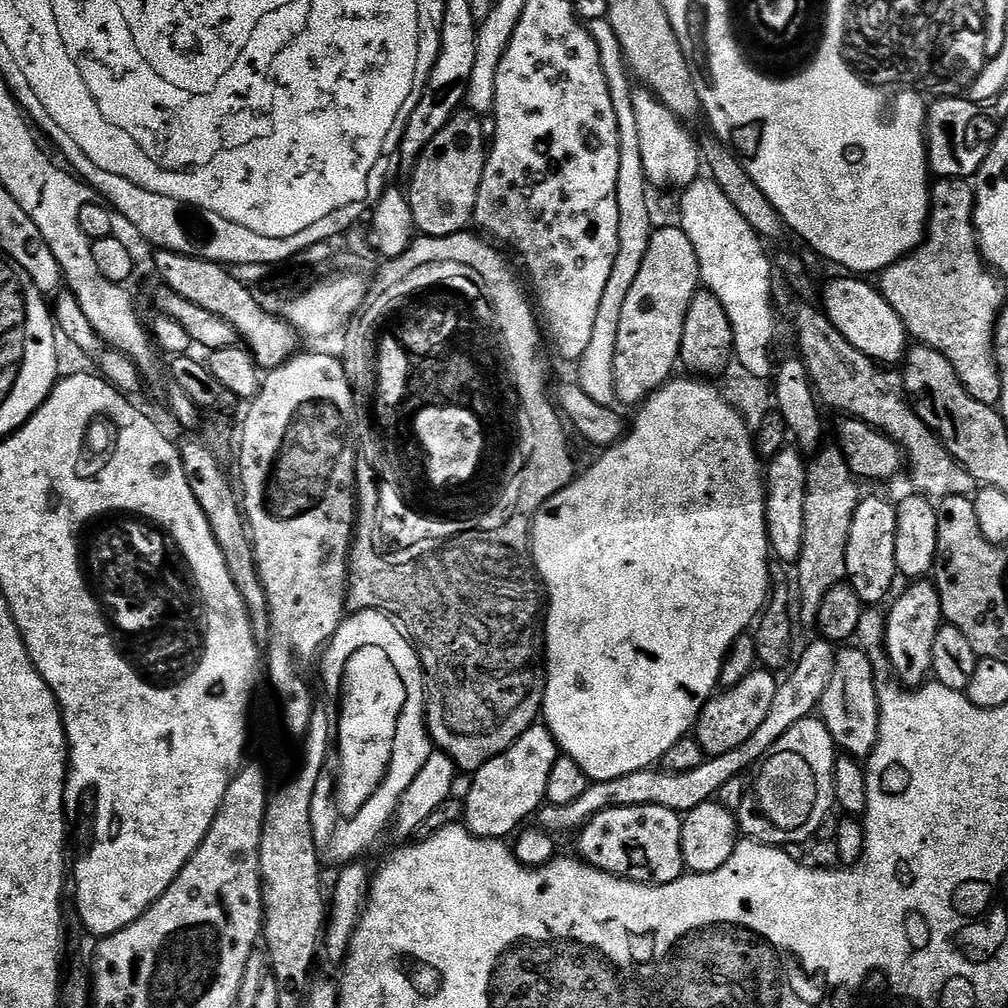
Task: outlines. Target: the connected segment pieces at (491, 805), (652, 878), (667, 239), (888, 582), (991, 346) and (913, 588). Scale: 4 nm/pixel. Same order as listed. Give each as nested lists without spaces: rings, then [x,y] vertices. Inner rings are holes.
[[[535,724],[513,746],[486,762],[473,773],[470,794],[463,801],[462,822],[468,832],[481,840],[504,840],[508,834],[513,835],[519,829],[519,822],[543,805],[550,769],[559,755],[547,725]]]
[[[626,806],[625,808],[607,808],[599,812],[584,825],[580,836],[580,852],[585,864],[602,870],[611,876],[617,876],[639,884],[669,884],[685,875],[684,855],[682,854],[682,816],[666,806]]]
[[[676,224],[657,227],[649,240],[636,281],[628,291],[622,307],[613,366],[616,397],[620,404],[622,402],[628,406],[638,406],[671,379],[672,370],[674,366],[677,367],[679,361],[685,316],[701,284],[697,251],[691,245],[690,238],[686,237],[683,228]]]
[[[865,495],[854,510],[854,522],[850,522],[850,542],[846,542],[846,583],[858,594],[864,606],[880,606],[884,599],[887,601],[892,583],[898,580],[894,562],[896,530],[896,504],[880,496]]]
[[[937,179],[930,188],[928,227],[924,240],[909,255],[879,273],[878,287],[884,301],[896,311],[898,318],[902,318],[909,337],[927,348],[938,350],[938,354],[954,366],[954,374],[958,374],[970,398],[978,398],[978,402],[996,408],[1002,398],[1002,374],[996,361],[996,319],[1006,307],[1005,281],[980,255],[976,224],[972,220],[975,209],[976,189],[967,179]]]
[[[921,578],[907,585],[909,588],[897,598],[891,601],[892,609],[887,609],[886,623],[884,625],[884,647],[883,651],[888,652],[888,664],[892,667],[892,672],[897,681],[904,686],[919,686],[929,679],[932,671],[932,647],[934,638],[938,630],[942,627],[944,620],[944,611],[940,595],[936,589],[935,583],[931,579]]]

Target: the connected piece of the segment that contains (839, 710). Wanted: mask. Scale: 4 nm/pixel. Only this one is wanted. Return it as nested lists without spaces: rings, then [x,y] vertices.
[[[844,646],[837,651],[832,662],[832,673],[826,686],[826,694],[822,694],[818,709],[819,719],[830,730],[837,749],[841,753],[857,758],[872,755],[878,742],[878,726],[880,725],[880,707],[878,706],[878,679],[872,669],[873,659],[859,646]]]

